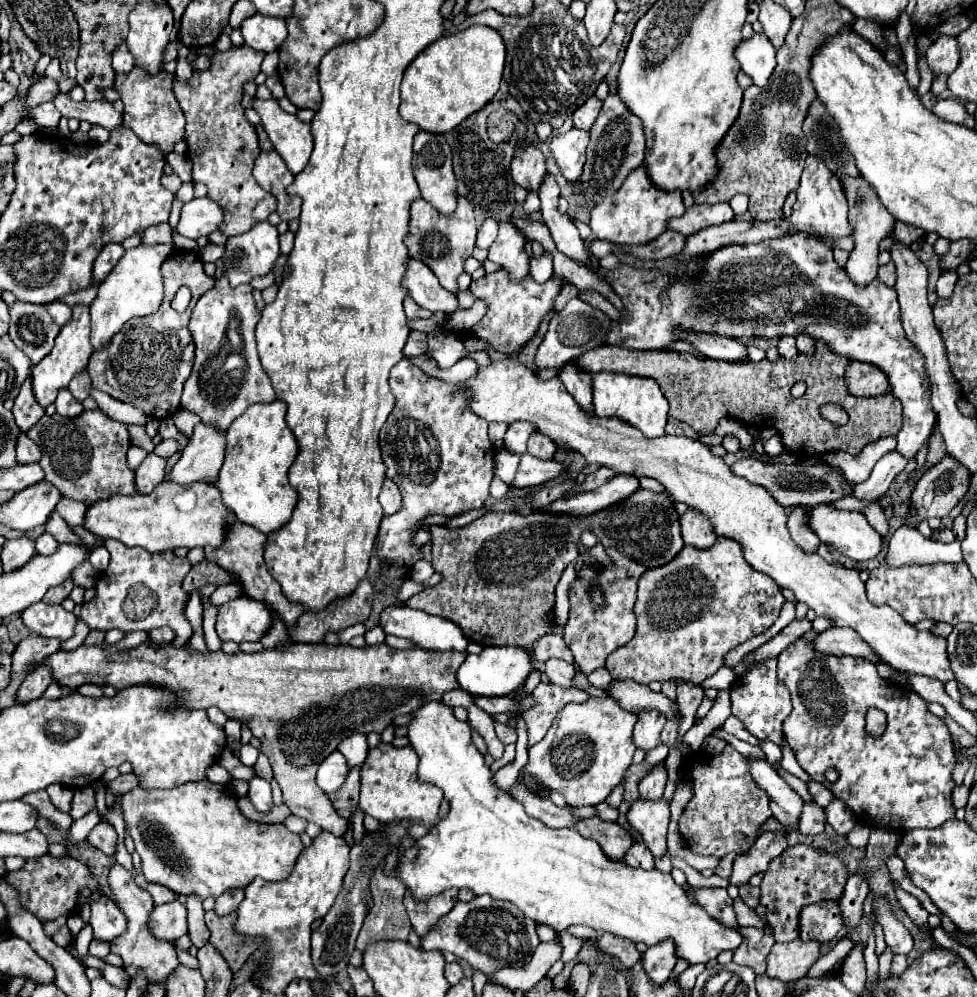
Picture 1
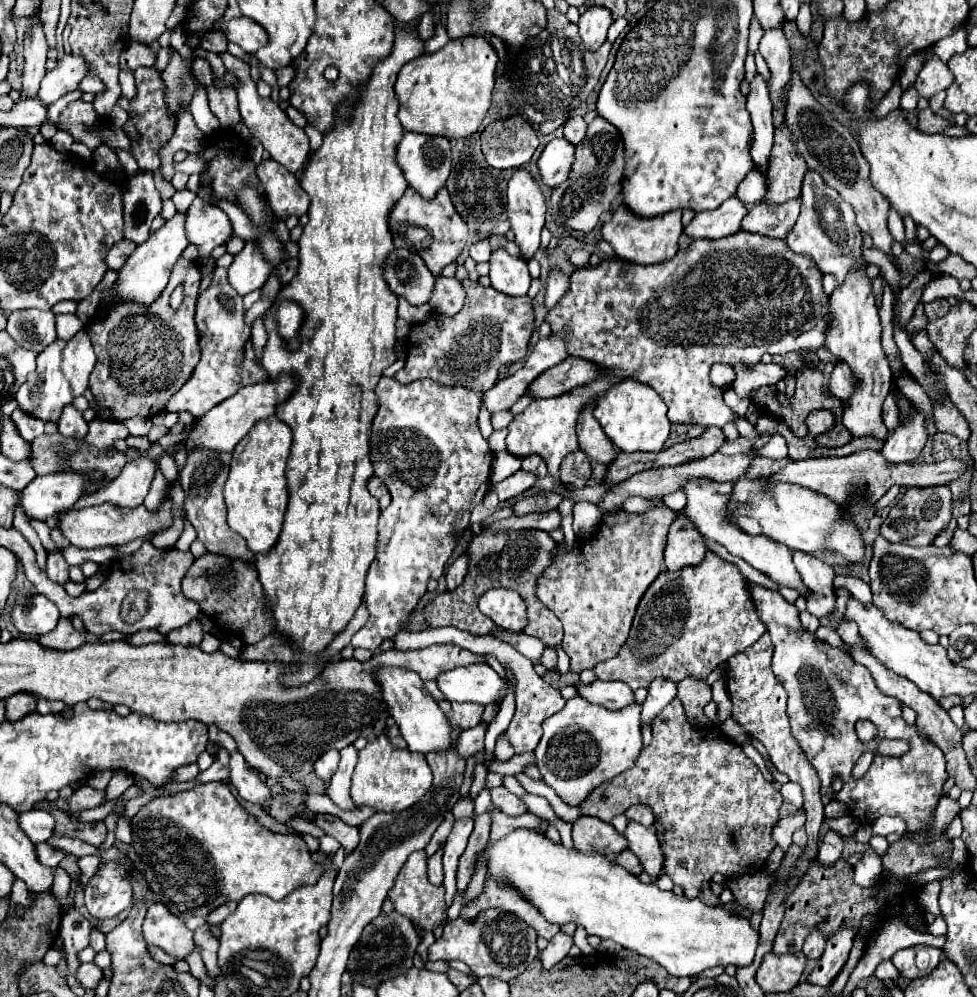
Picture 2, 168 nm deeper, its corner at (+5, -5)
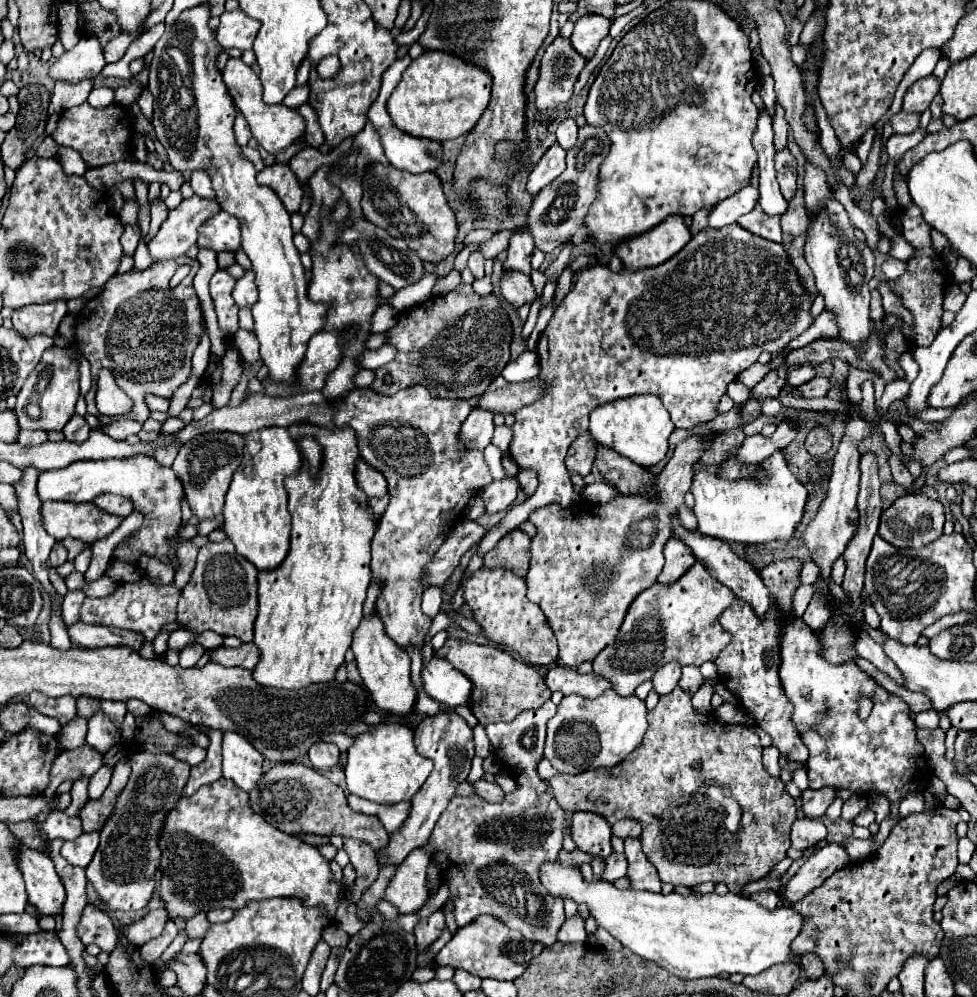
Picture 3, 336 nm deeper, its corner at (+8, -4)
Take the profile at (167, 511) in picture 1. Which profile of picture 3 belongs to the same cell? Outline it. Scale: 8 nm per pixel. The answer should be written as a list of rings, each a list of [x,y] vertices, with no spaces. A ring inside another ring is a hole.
[[[48,501],[42,505],[42,521],[46,531],[58,541],[72,537],[92,545],[94,541],[110,535],[124,521],[124,517],[108,515],[94,503]]]

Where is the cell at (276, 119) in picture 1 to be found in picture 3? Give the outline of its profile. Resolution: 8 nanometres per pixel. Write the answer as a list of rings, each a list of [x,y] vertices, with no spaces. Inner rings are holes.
[[[228,59],[224,71],[222,71],[222,77],[224,77],[224,83],[228,87],[228,93],[232,95],[236,107],[242,111],[242,115],[246,117],[248,121],[248,127],[252,131],[252,135],[256,137],[256,141],[270,153],[270,155],[278,155],[282,149],[290,147],[292,143],[296,143],[300,137],[304,137],[304,117],[286,107],[286,105],[266,105],[262,101],[262,83],[258,79],[258,75],[246,65],[242,63],[240,59]]]

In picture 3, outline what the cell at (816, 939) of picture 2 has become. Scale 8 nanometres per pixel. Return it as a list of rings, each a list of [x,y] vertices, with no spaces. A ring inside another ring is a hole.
[[[804,953],[802,955],[802,969],[810,979],[816,979],[824,973],[824,965],[820,963],[820,959],[816,959],[816,955],[812,953]]]

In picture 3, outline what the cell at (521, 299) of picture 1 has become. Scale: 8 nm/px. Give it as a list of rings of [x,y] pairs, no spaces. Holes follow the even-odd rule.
[[[460,283],[454,291],[448,295],[434,295],[428,301],[420,303],[418,307],[412,307],[404,311],[398,317],[398,323],[388,331],[388,343],[396,345],[398,355],[392,363],[384,365],[376,371],[376,379],[372,383],[374,391],[392,395],[404,387],[410,385],[424,385],[434,397],[446,397],[446,399],[466,399],[476,401],[488,385],[500,375],[500,371],[510,361],[510,343],[512,343],[512,323],[502,307],[502,303],[496,299],[494,293],[490,295],[476,295],[472,285]],[[384,375],[392,377],[390,385],[384,385]]]

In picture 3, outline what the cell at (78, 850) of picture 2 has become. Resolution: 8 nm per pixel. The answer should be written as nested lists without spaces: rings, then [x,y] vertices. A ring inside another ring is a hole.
[[[33,820],[20,823],[7,823],[13,835],[28,848],[39,850],[45,846],[45,842],[39,836]]]

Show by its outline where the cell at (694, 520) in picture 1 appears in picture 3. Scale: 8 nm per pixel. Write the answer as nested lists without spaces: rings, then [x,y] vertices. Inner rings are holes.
[[[670,539],[666,543],[664,559],[666,563],[658,577],[660,583],[674,583],[696,563],[696,559],[692,559],[692,551],[688,551],[688,547],[684,547],[684,543],[680,543],[678,539]]]

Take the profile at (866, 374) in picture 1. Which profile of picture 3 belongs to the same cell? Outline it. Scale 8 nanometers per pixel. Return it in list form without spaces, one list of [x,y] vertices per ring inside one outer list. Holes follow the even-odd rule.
[[[814,377],[812,381],[800,385],[798,389],[804,397],[826,397],[828,391],[832,389],[832,383],[828,381],[828,377]]]

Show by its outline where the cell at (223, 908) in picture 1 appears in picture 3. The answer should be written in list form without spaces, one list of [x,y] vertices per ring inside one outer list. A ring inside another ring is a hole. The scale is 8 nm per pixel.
[[[212,909],[208,911],[208,921],[210,923],[224,923],[224,921],[230,921],[234,915],[232,909]]]

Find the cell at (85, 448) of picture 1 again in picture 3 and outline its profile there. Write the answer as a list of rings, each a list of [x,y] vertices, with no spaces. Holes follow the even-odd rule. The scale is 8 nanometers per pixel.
[[[120,419],[120,421],[112,421],[106,425],[100,425],[98,431],[110,435],[112,439],[126,439],[132,433],[138,433],[142,429],[142,423],[138,421],[130,421],[130,419]]]

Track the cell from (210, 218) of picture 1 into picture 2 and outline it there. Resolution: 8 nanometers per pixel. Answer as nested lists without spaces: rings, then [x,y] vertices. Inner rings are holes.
[[[195,198],[191,208],[187,210],[187,238],[191,244],[197,246],[199,256],[207,258],[213,248],[225,246],[227,240],[233,236],[233,226],[229,216],[213,204]]]

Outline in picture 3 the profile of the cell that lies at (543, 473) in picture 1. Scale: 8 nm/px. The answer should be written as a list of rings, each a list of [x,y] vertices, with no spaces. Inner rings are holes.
[[[506,477],[500,481],[488,483],[488,487],[484,487],[482,491],[486,513],[498,513],[508,509],[516,499],[518,491],[520,491],[520,483],[516,477]]]

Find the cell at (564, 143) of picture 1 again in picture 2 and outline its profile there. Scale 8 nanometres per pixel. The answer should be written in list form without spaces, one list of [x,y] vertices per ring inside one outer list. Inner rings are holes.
[[[565,138],[551,140],[537,162],[543,184],[555,188],[563,180],[567,180],[567,172],[571,172],[573,156],[575,156],[575,146],[571,146]]]

